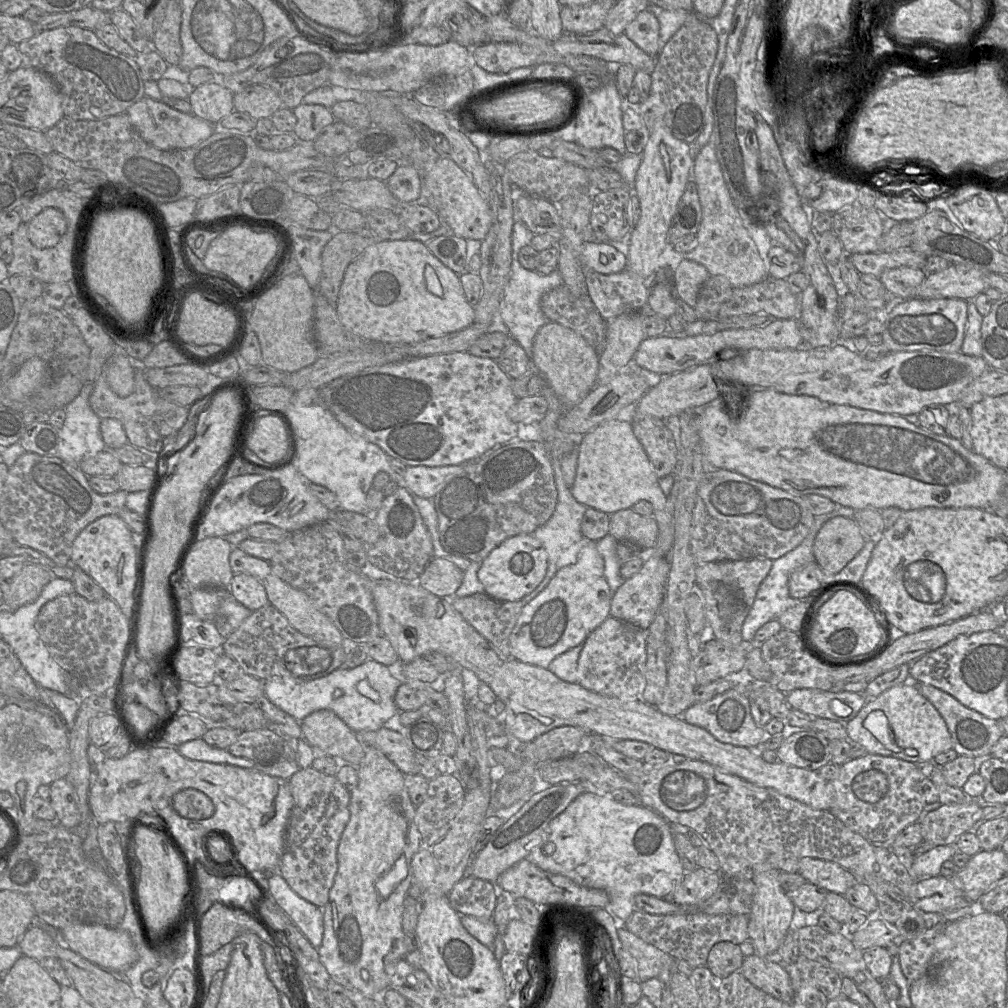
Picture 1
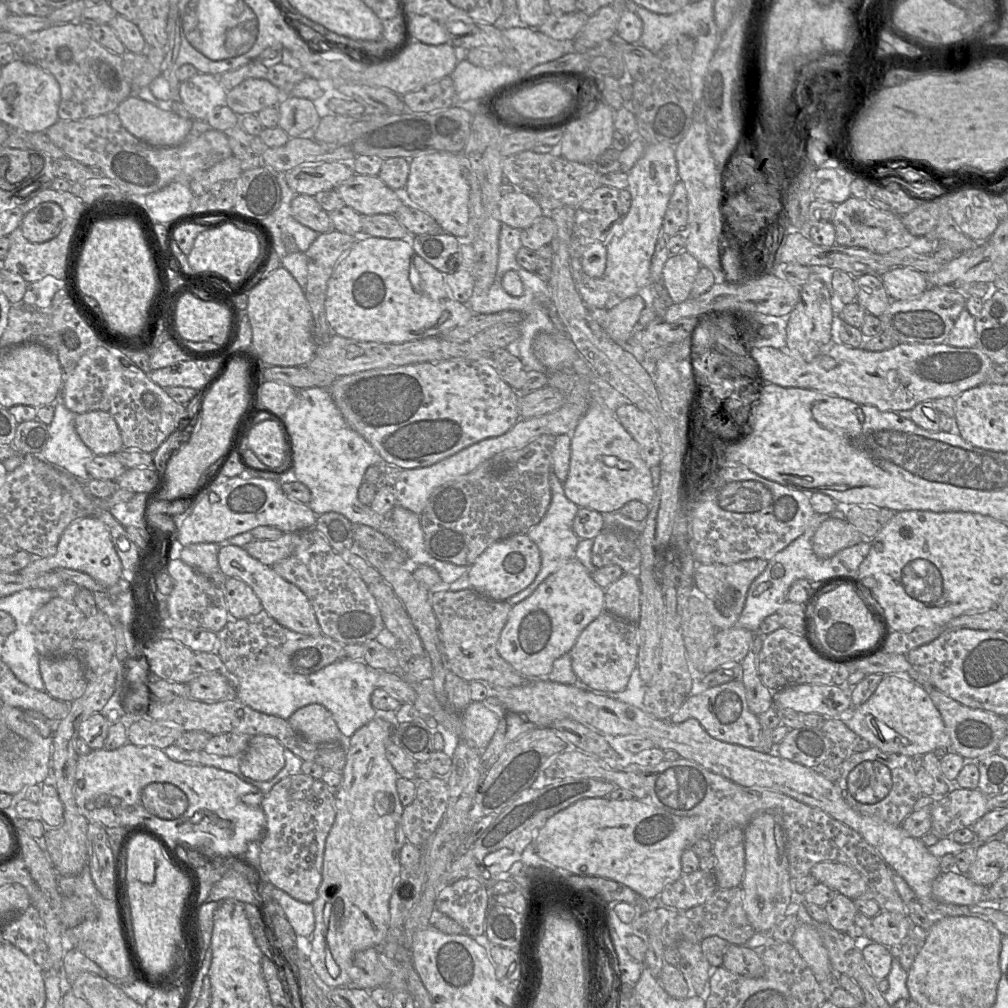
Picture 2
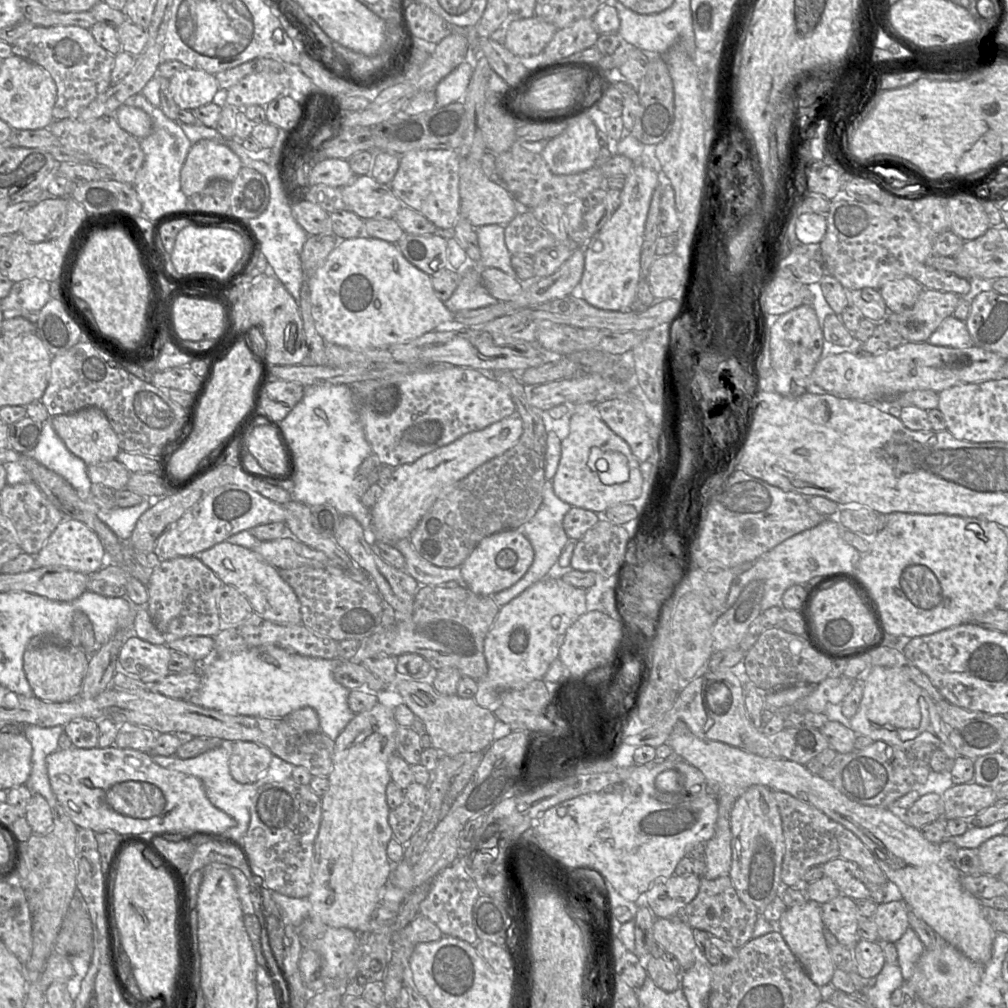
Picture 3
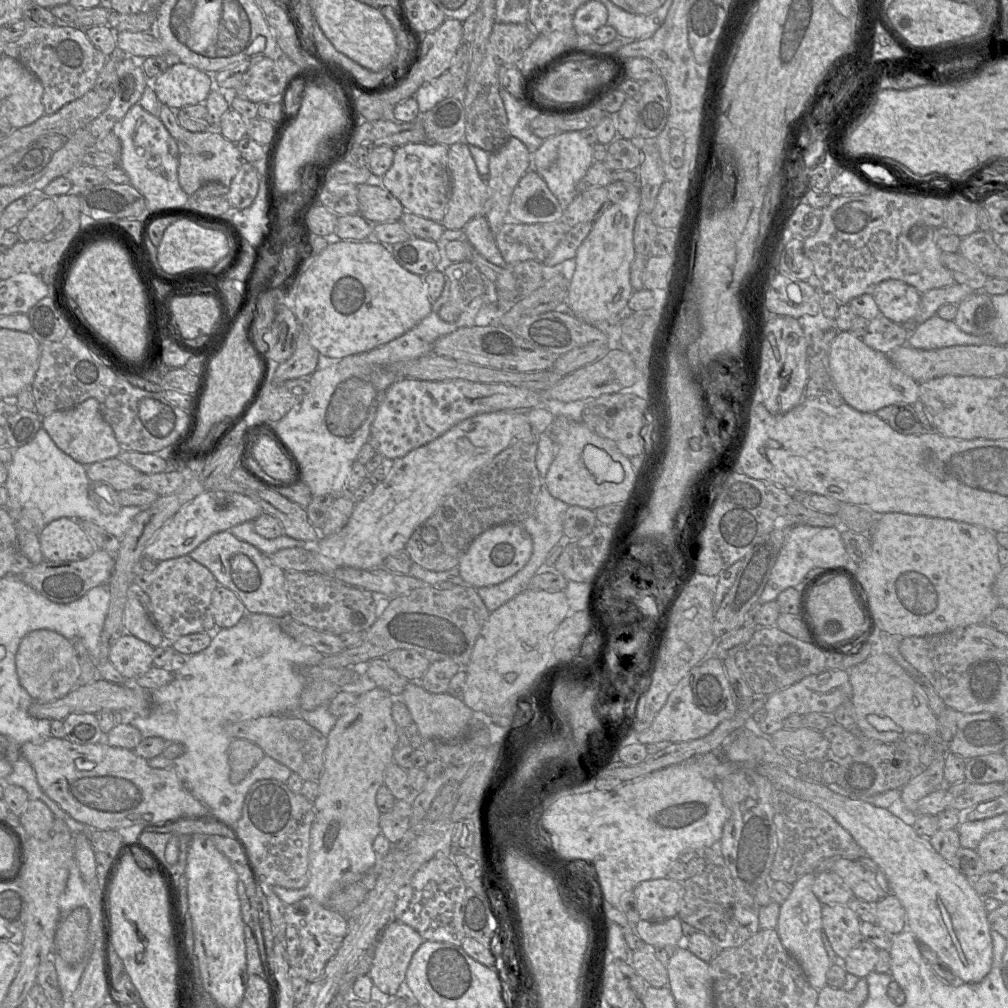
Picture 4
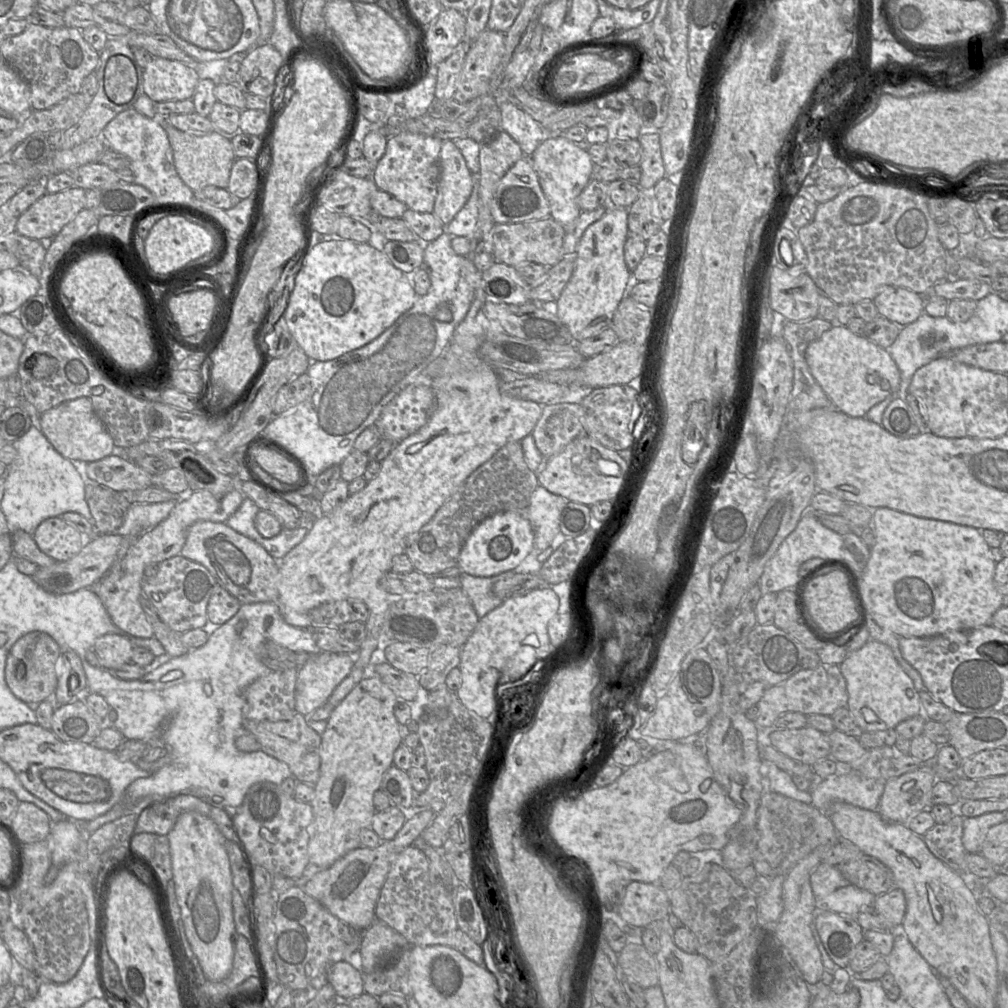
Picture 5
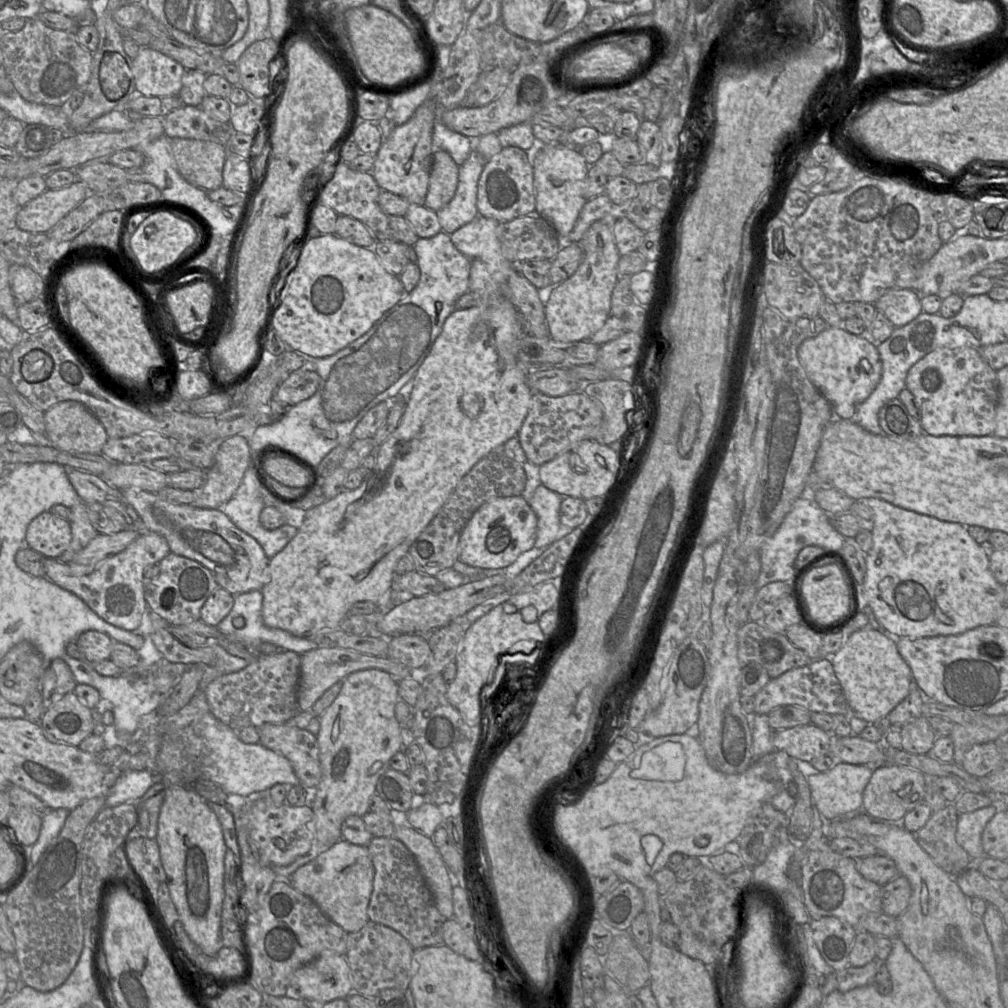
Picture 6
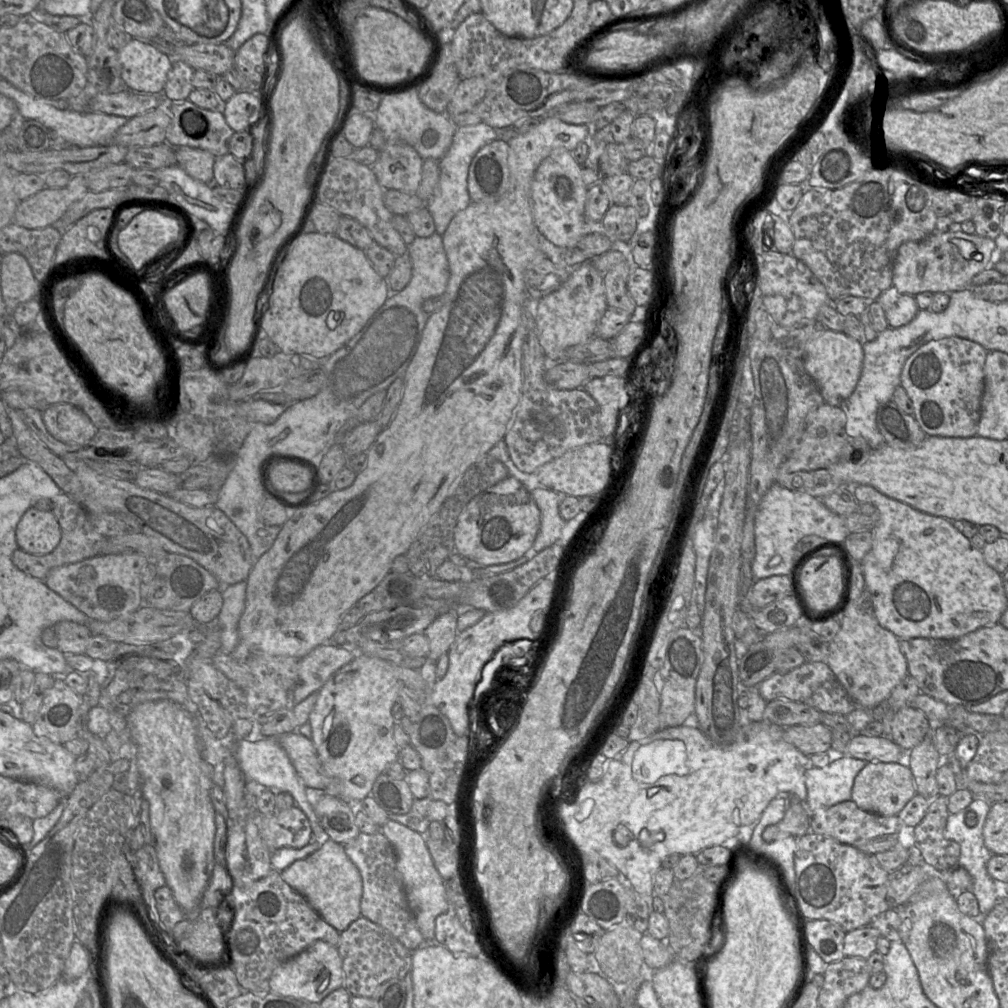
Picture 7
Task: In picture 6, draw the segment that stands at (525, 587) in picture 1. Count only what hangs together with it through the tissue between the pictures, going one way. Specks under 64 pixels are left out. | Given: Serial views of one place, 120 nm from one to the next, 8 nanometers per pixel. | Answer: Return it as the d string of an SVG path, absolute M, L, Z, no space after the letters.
M520 496L498 497L482 504L463 528L458 543L458 560L470 566L483 569L504 568L517 557L534 547L537 530L537 516L529 503Z

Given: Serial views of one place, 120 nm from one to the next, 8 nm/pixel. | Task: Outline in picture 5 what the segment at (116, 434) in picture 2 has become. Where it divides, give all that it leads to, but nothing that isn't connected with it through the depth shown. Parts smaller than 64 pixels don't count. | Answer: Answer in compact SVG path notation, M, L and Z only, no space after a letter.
M87 397L65 401L41 413L39 428L57 452L78 465L101 460L117 451L112 437Z

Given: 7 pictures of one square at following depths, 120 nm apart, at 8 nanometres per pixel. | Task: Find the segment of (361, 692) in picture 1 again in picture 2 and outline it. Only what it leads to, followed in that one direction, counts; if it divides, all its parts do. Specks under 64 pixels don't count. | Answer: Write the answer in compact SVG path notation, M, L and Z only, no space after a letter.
M337 660L311 674L287 674L272 664L263 664L234 679L236 698L252 709L287 720L299 708L317 703L333 715L341 733L350 738L359 728L377 716L371 696L377 688L378 671L363 661Z

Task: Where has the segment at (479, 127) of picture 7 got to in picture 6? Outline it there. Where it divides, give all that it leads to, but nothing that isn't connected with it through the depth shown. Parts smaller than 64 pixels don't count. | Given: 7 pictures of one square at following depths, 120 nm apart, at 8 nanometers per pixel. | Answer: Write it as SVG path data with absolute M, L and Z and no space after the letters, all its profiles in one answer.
M472 150L467 160L459 166L458 185L452 200L437 211L442 231L451 235L460 227L474 220L478 215L478 182L485 165L485 159Z

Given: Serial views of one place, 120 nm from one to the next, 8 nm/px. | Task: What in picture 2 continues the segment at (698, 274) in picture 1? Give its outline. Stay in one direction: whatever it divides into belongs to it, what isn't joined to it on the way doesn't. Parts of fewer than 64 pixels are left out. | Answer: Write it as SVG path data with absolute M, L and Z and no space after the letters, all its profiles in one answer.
M686 251L669 257L662 271L662 284L673 303L690 298L700 267L698 260Z

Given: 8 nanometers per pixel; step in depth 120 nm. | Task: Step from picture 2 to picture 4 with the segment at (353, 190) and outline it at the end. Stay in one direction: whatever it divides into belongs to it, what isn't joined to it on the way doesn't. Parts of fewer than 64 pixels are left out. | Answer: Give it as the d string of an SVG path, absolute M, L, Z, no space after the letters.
M379 179L357 185L359 213L369 223L399 221L405 211L401 202L380 183Z

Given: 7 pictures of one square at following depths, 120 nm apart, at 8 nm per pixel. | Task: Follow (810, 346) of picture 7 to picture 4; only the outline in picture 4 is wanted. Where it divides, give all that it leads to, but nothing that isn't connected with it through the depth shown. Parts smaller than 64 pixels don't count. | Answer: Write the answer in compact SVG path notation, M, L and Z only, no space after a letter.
M840 331L833 340L829 357L829 372L835 388L855 410L875 413L897 403L913 405L919 399L919 383L898 369L888 355L876 351L850 331Z

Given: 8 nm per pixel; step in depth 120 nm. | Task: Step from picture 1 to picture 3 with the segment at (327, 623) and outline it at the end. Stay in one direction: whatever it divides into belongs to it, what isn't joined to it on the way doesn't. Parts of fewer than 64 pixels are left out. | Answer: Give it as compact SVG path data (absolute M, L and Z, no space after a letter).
M223 541L197 556L223 584L231 585L242 593L251 604L253 611L262 618L279 625L301 624L301 605L294 590L281 578L278 569L267 563L255 551Z

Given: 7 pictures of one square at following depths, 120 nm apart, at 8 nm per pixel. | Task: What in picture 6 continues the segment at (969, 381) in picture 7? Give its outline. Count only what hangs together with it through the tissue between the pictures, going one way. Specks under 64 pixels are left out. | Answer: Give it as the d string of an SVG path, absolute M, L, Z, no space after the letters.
M941 347L929 352L909 369L906 388L916 399L924 433L932 436L993 435L996 407L999 401L997 371L981 357L977 348Z

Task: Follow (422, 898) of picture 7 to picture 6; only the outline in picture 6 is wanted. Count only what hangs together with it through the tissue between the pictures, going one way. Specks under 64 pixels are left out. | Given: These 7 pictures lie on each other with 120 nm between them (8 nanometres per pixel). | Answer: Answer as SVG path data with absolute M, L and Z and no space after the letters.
M396 826L393 836L403 842L415 857L440 914L446 919L453 918L452 892L456 881L450 875L432 837L412 826Z

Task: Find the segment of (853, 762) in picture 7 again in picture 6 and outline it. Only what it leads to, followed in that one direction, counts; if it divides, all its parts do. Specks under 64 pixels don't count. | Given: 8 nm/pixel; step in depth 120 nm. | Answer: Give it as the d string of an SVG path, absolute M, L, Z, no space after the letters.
M840 762L828 771L819 772L807 778L814 804L825 820L850 817L863 813L863 791L867 786L875 767L852 765Z

